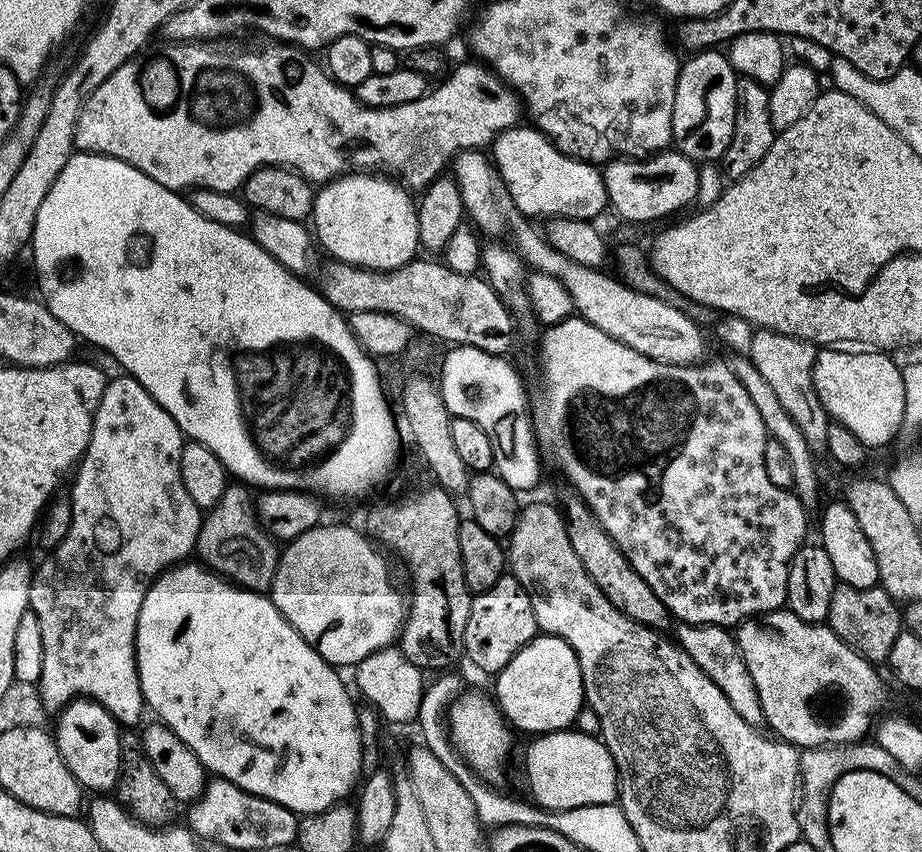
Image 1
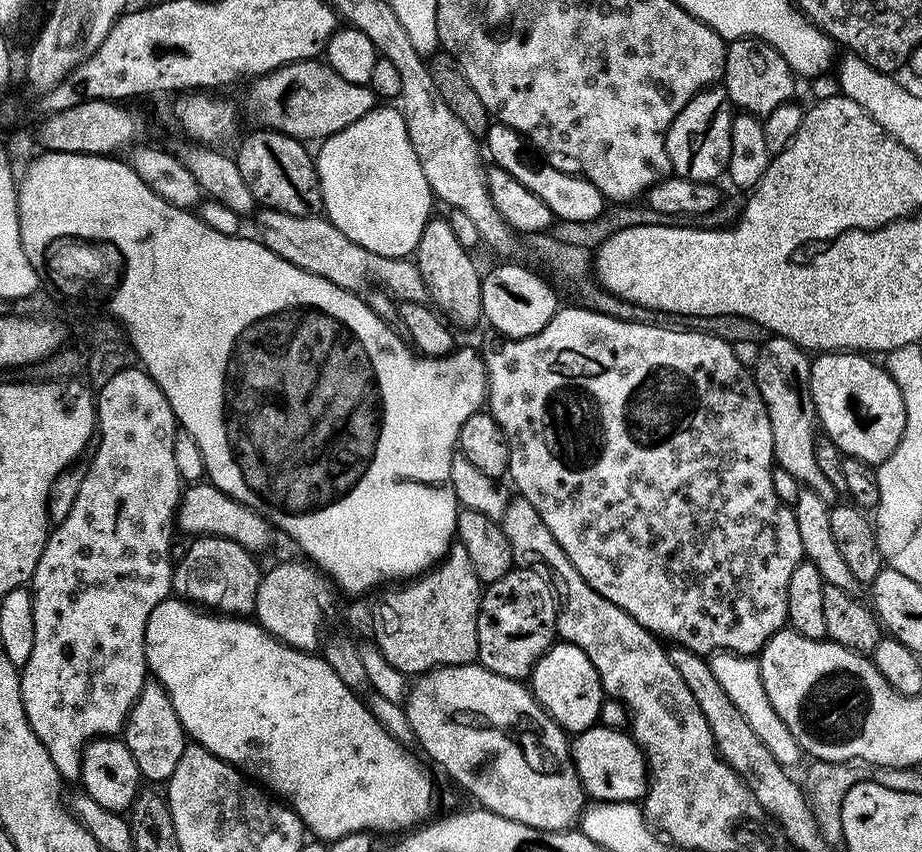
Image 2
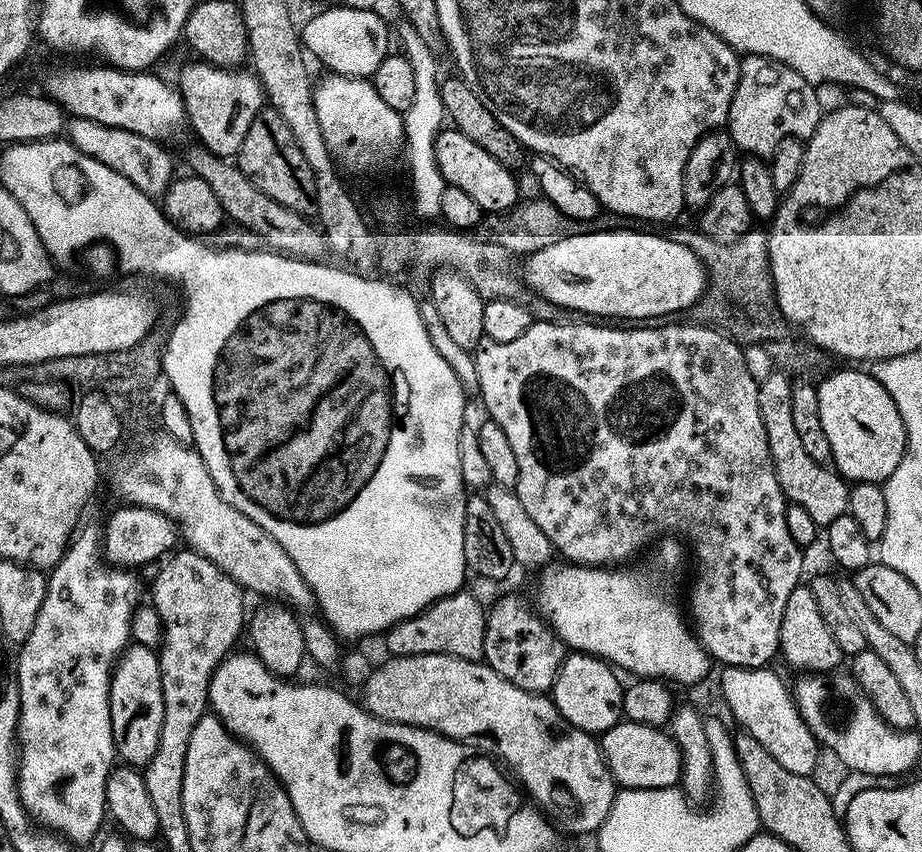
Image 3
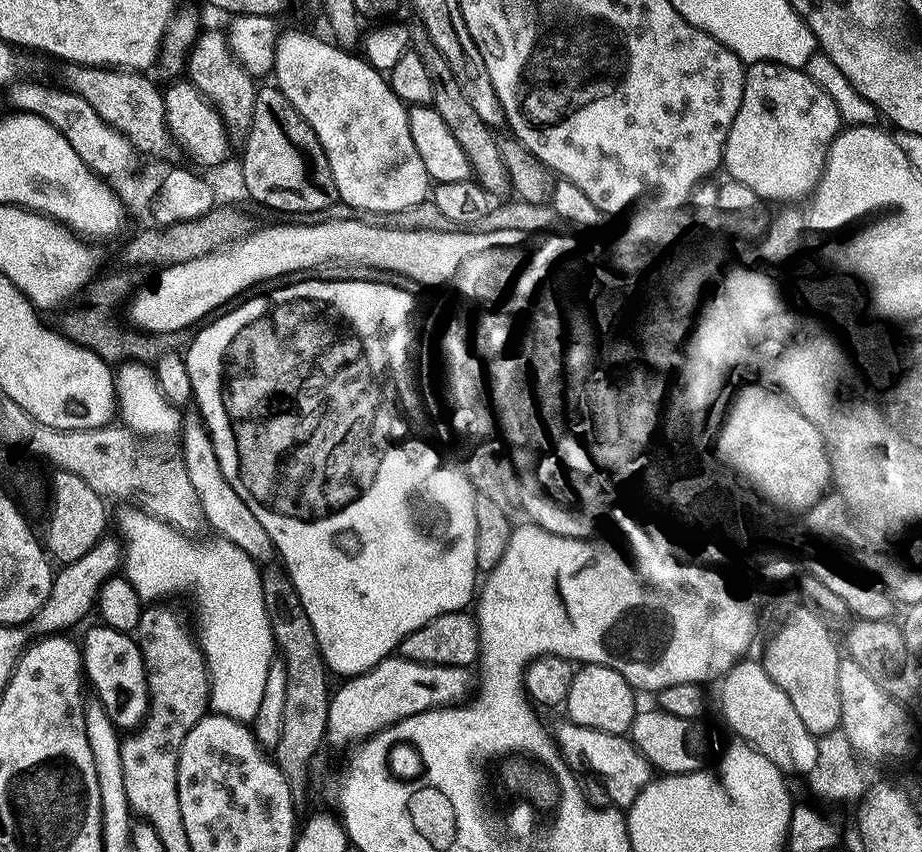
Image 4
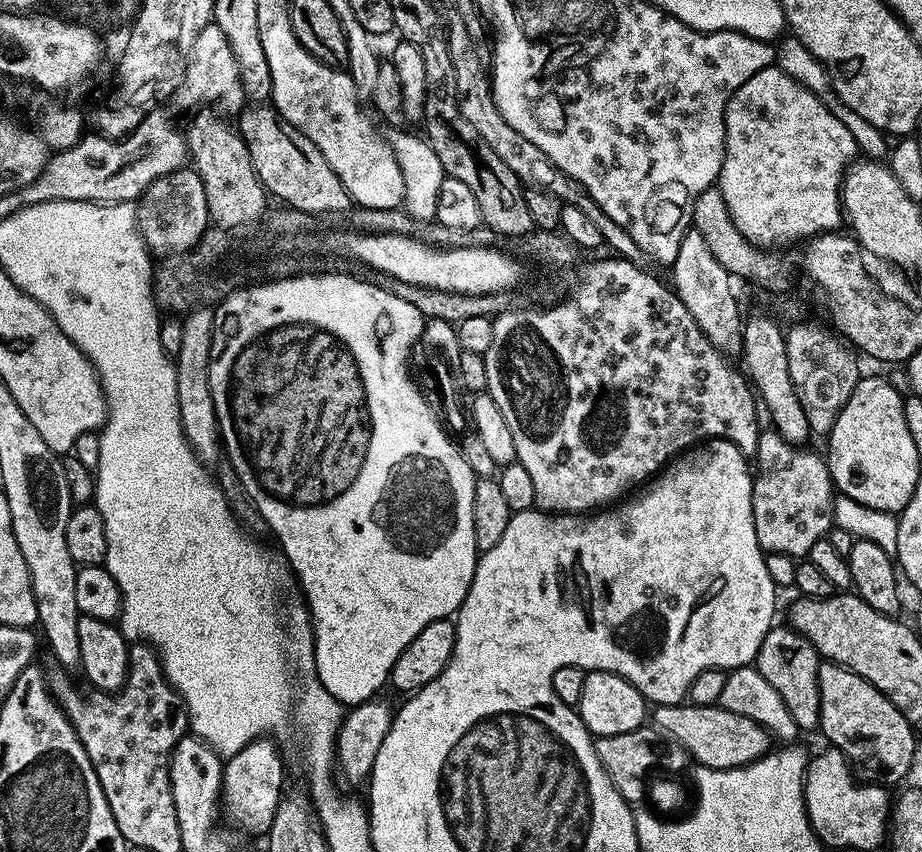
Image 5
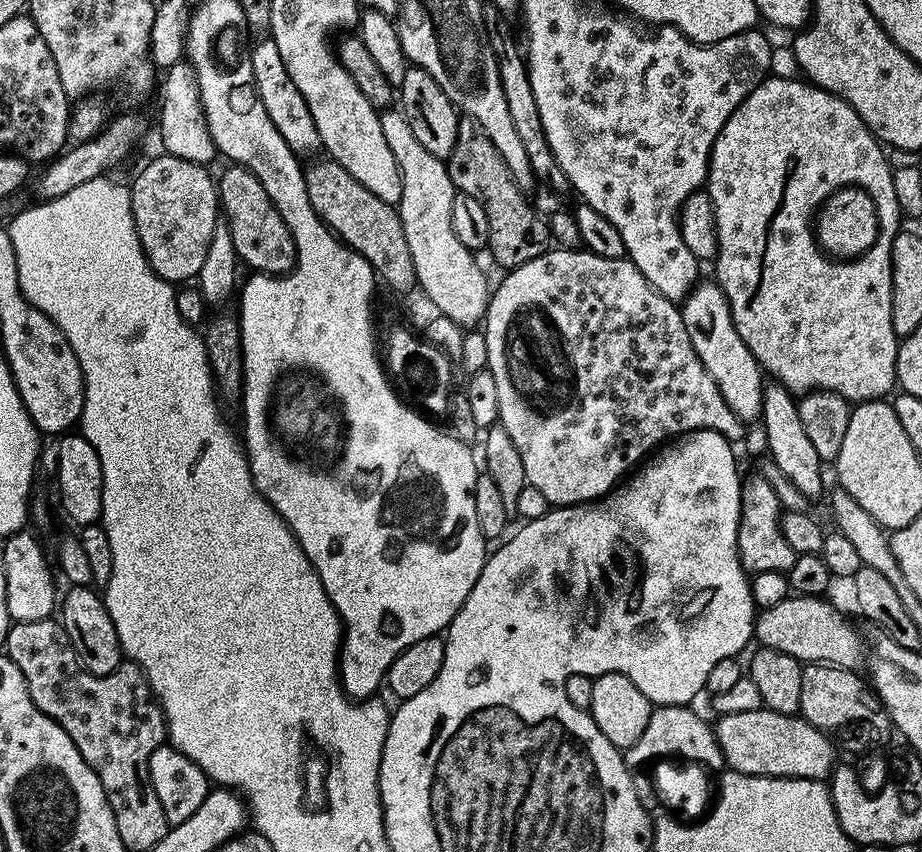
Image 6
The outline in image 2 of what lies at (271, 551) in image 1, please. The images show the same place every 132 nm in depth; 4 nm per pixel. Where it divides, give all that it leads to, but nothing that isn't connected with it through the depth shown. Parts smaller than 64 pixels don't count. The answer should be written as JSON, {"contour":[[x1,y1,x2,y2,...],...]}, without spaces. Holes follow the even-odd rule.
{"contour":[[198,536,184,552,184,557,175,561,172,570,172,590,179,599,203,606,216,614,247,617,256,611,256,587,260,585,262,568,256,565,257,557,246,551,237,540,221,536]]}

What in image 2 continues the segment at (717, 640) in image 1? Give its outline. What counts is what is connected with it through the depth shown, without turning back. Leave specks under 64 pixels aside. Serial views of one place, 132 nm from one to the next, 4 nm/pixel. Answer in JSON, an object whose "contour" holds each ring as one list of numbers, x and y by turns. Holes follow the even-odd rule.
{"contour":[[719,651,711,657,714,678,718,678,722,690,726,690,727,697,742,712,742,718,750,724,750,730,758,734,758,738,766,744,766,750,778,758,778,762,785,766,793,766,802,759,802,753,798,742,790,730,786,730,786,722,778,718,778,710,770,706,770,698,766,698,766,686,762,686,762,674,760,673,759,659,751,656,740,656,737,652]]}

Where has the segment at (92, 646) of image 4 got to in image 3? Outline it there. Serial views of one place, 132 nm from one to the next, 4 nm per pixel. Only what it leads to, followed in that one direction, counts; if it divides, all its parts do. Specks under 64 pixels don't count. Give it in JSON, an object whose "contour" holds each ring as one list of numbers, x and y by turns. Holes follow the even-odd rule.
{"contour":[[129,643,120,653,112,670,109,684,110,726,116,756,125,765,137,770,154,758,162,734,164,703,162,702,162,678,160,677,160,658,144,644]]}

